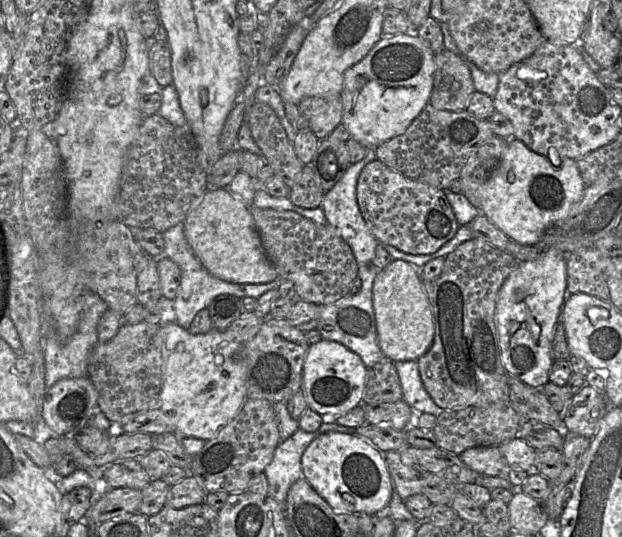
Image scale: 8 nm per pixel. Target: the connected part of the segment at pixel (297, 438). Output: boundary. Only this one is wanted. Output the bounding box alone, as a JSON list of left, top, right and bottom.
[264,422,357,511]

